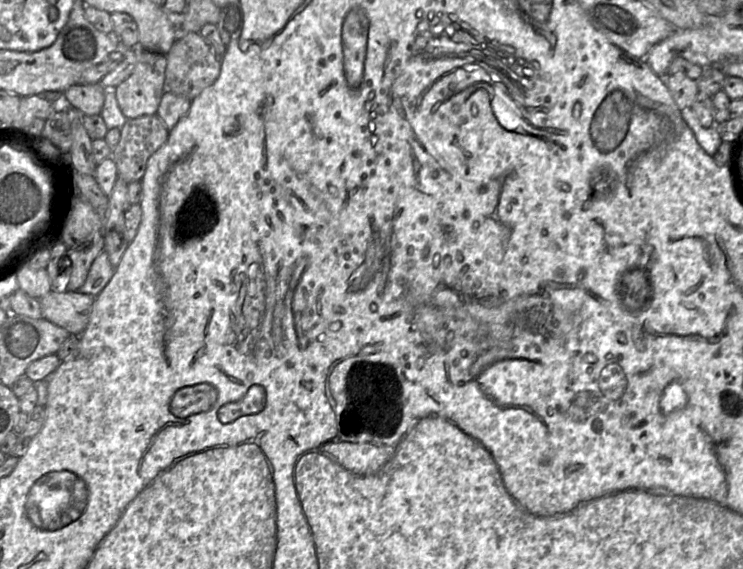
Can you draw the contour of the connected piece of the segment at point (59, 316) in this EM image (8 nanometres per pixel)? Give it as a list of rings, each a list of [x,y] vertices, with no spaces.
[[[50,291],[39,299],[42,318],[80,336],[89,324],[96,296]]]

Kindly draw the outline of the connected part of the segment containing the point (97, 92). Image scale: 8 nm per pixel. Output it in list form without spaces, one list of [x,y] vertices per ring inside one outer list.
[[[99,83],[74,84],[63,92],[66,102],[84,115],[101,113],[105,89]]]

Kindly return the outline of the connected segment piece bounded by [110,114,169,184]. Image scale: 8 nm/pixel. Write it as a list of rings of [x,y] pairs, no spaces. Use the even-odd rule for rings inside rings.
[[[157,114],[127,119],[110,156],[116,164],[117,178],[127,184],[140,181],[149,157],[166,142],[168,133]]]

